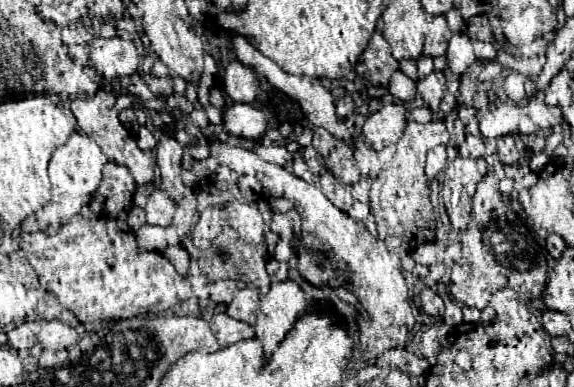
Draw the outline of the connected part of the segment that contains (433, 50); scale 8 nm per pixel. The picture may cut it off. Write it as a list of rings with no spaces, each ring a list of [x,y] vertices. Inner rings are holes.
[[[430,16],[426,24],[428,24],[428,32],[424,36],[424,54],[430,58],[442,56],[448,48],[448,40],[452,38],[452,32],[448,30],[444,16]]]

